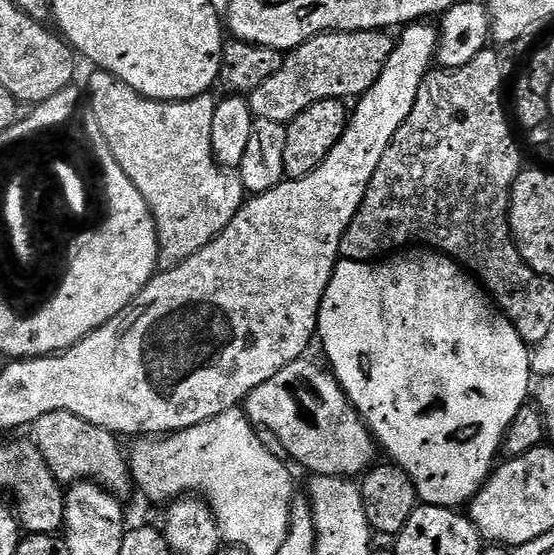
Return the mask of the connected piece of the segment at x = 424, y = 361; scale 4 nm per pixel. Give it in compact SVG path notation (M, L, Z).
M418 252L415 258L398 258L402 256L390 256L385 260L375 260L373 262L347 262L345 260L339 261L338 265L334 267L334 274L330 277L330 283L328 288L324 292L324 300L320 304L318 309L318 332L317 337L322 338L322 350L326 353L326 358L330 363L328 363L329 369L332 371L334 379L338 381L338 386L341 388L345 394L346 399L352 403L354 410L360 417L362 417L363 422L365 422L367 428L370 430L370 434L374 437L375 443L387 454L389 461L393 465L398 466L404 472L408 472L408 476L412 480L412 484L416 488L419 499L425 505L428 506L449 506L451 508L462 508L469 503L470 499L476 496L476 492L480 487L486 483L486 479L490 477L490 471L494 469L496 463L500 458L500 451L503 449L506 433L508 428L512 424L512 420L516 420L516 412L520 412L522 406L527 405L529 396L532 394L532 382L530 386L530 381L532 381L532 375L530 373L530 352L531 347L523 340L520 336L520 332L516 332L516 328L506 319L506 315L498 309L497 305L488 297L485 289L463 267L459 266L453 258L445 255L439 254L437 252Z

